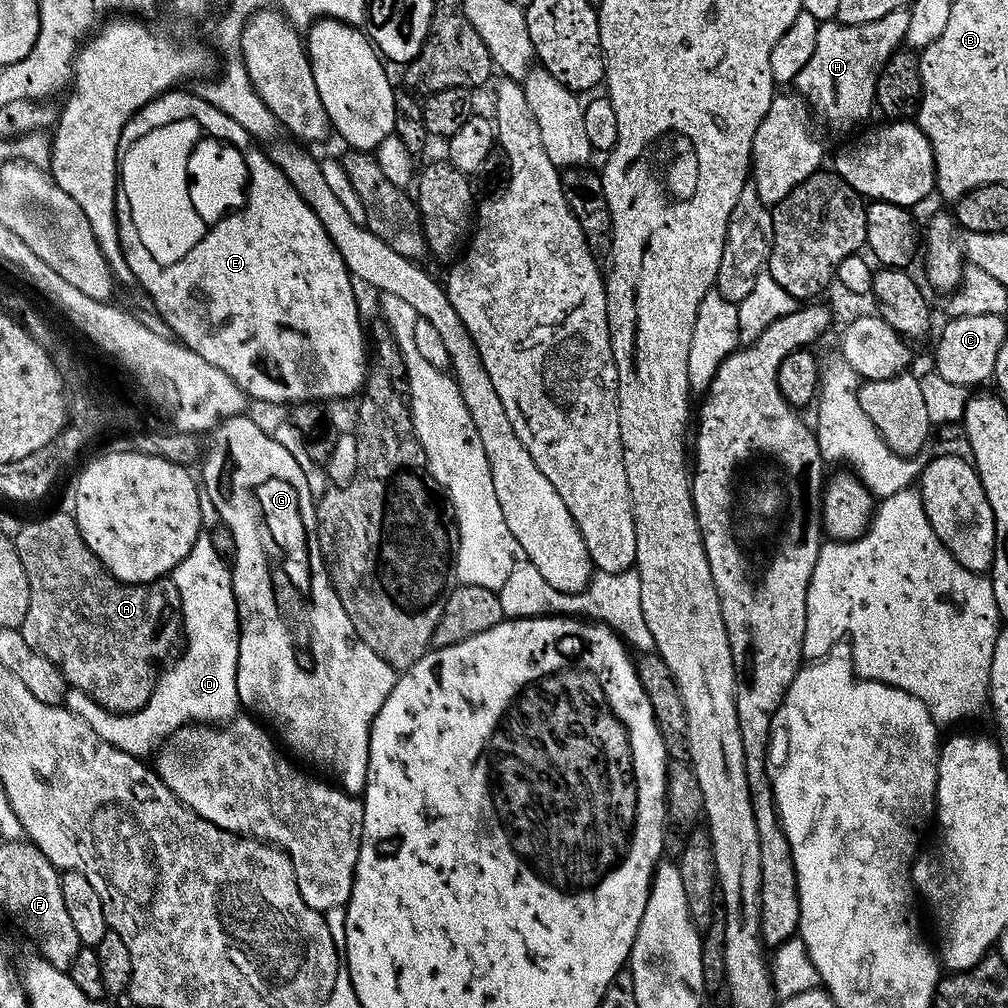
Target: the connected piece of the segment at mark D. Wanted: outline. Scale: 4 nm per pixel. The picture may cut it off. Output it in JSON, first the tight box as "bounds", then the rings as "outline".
{"bounds":[74,534,240,757],"outline":[[[208,534],[200,535],[190,554],[186,554],[186,558],[182,558],[182,562],[172,569],[170,578],[174,586],[178,586],[180,595],[184,653],[180,657],[177,655],[161,671],[146,706],[131,714],[117,714],[100,707],[85,692],[76,692],[74,696],[77,709],[89,708],[96,712],[95,720],[86,710],[81,711],[82,722],[86,722],[86,726],[90,726],[90,730],[97,732],[103,740],[115,748],[121,748],[123,752],[131,752],[133,756],[143,757],[144,748],[150,747],[159,736],[167,737],[177,728],[191,725],[191,720],[228,722],[238,712],[236,671],[240,619],[228,589],[225,560],[218,558],[217,541],[212,541]]]}

